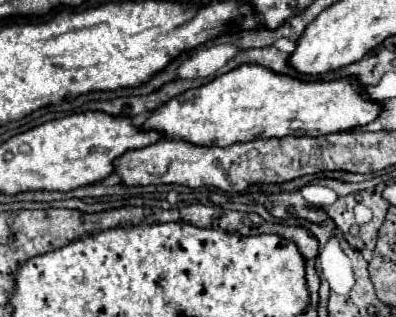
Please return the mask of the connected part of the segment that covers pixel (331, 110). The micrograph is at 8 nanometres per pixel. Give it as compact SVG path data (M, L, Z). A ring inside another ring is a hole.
M242 64L222 76L216 76L204 86L186 90L162 106L158 106L140 130L156 130L168 140L186 140L196 146L232 146L236 142L250 142L256 138L284 138L284 136L322 136L364 126L376 118L376 102L360 98L360 84L356 78L342 78L332 82L302 82L298 78L276 74L256 64Z

